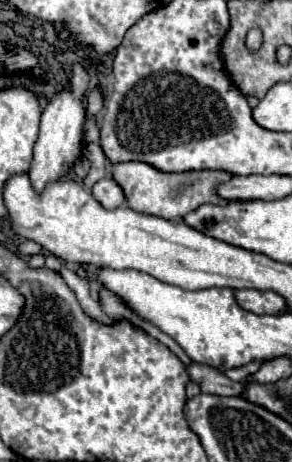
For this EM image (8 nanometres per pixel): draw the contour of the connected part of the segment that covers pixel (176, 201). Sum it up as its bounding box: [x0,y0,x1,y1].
[112,161,232,219]

